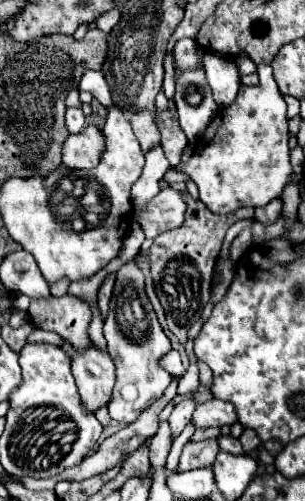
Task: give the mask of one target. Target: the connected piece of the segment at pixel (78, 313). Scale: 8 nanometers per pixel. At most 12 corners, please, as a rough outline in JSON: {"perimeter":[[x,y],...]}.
{"perimeter":[[77,297],[31,301],[35,323],[75,351],[89,347],[91,309]]}

